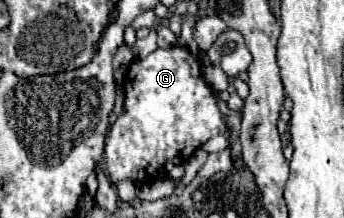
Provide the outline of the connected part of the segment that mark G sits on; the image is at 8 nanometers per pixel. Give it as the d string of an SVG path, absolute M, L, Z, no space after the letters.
M184 46L156 48L146 58L134 60L126 72L124 94L124 112L112 124L104 152L112 184L120 180L152 182L158 170L174 156L188 160L214 134L228 132L212 88L202 78L198 60Z

